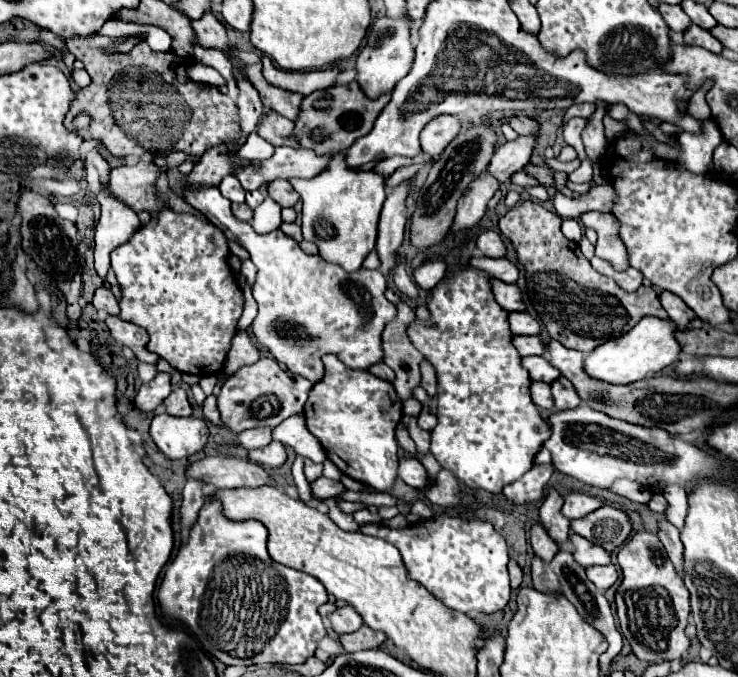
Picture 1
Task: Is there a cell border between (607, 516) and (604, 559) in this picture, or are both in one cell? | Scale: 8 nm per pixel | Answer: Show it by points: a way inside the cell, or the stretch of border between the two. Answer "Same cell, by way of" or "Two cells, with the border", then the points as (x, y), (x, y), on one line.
Two cells, with the border (575, 534), (581, 535), (584, 539), (600, 545), (606, 551), (611, 552)

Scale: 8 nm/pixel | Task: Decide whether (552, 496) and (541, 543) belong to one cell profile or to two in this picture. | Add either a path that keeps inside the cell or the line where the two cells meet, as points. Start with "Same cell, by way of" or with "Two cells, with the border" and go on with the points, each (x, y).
Two cells, with the border (539, 521), (546, 528), (548, 535), (551, 538), (554, 538), (554, 541), (556, 541), (556, 543), (560, 545)

